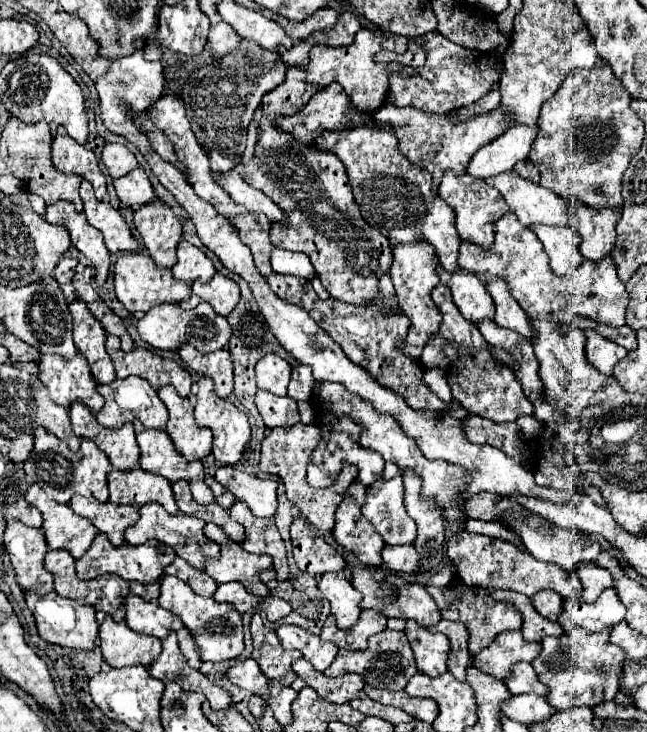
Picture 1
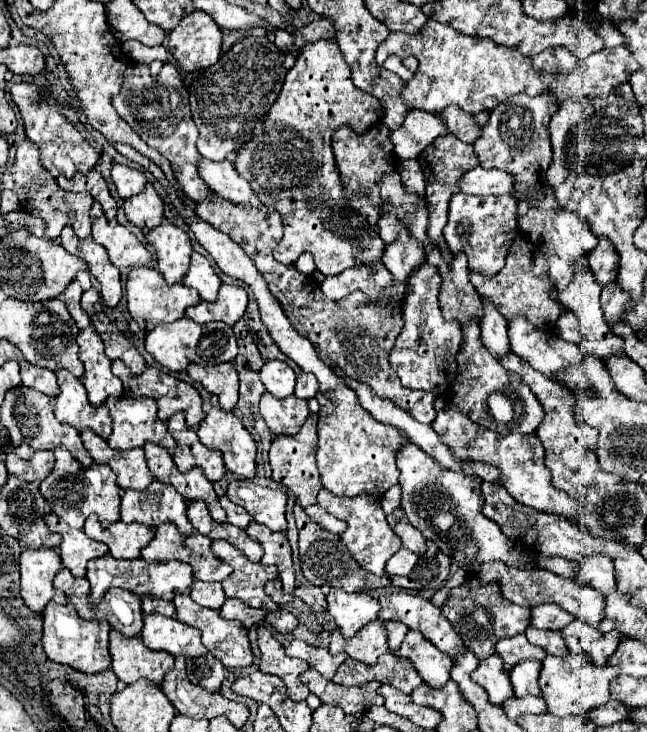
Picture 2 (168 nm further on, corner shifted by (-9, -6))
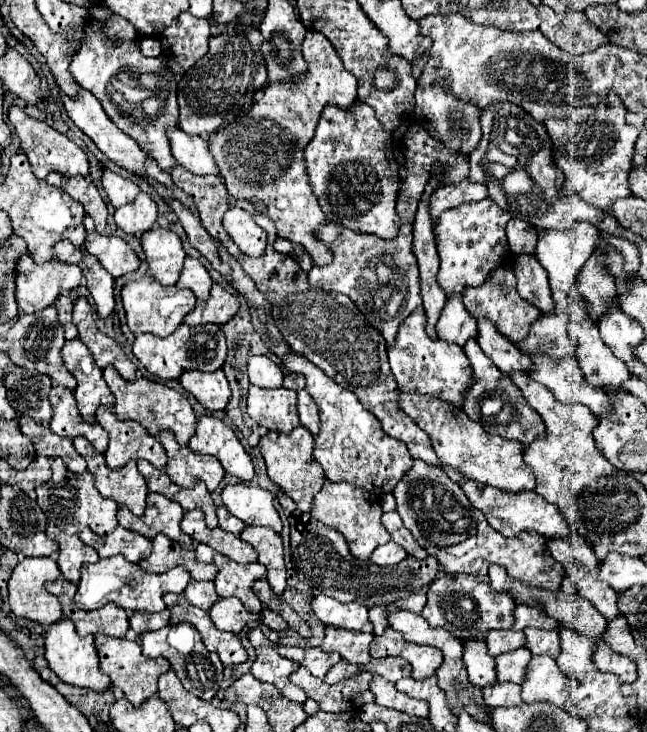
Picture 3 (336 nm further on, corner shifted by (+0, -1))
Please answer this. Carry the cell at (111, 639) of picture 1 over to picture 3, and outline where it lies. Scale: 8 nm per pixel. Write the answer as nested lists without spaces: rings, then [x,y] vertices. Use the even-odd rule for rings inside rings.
[[[95,635],[95,649],[99,655],[99,665],[101,671],[111,679],[113,687],[119,687],[125,697],[135,705],[141,707],[149,697],[157,693],[157,679],[171,669],[169,661],[163,657],[149,659],[141,653],[141,643],[139,641],[129,641],[129,639],[117,639],[109,635]]]

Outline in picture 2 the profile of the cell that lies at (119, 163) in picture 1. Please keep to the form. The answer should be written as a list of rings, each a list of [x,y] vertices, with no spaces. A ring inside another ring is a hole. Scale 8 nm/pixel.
[[[114,164],[112,166],[112,182],[114,182],[116,190],[118,190],[118,196],[128,198],[128,196],[138,194],[144,188],[146,176],[140,170],[128,168],[124,164]]]

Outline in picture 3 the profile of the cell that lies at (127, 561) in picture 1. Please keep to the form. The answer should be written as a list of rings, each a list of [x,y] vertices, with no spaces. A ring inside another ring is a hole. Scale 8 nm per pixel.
[[[123,555],[99,559],[93,565],[81,567],[81,581],[77,585],[75,603],[79,609],[99,609],[107,603],[115,603],[125,611],[143,611],[143,613],[159,613],[165,609],[163,593],[183,593],[189,583],[189,573],[183,567],[175,567],[165,575],[149,575],[141,571],[139,565],[129,563]]]

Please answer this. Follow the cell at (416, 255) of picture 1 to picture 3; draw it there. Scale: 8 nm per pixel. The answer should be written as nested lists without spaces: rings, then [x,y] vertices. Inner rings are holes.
[[[419,307],[411,313],[397,333],[397,343],[389,347],[389,363],[391,371],[397,379],[399,391],[403,393],[427,393],[443,399],[455,407],[463,407],[463,395],[473,383],[473,371],[469,367],[469,359],[459,345],[445,343],[441,339],[429,339],[425,333],[425,311]]]

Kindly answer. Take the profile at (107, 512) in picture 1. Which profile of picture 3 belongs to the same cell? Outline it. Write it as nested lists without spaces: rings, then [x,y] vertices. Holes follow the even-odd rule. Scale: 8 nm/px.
[[[117,527],[113,533],[109,535],[93,535],[93,531],[85,529],[81,531],[79,539],[93,547],[95,551],[99,551],[99,557],[113,557],[113,555],[125,555],[131,563],[139,563],[141,559],[145,559],[153,545],[149,539],[145,539],[143,535],[137,535],[135,531],[129,531],[129,529],[123,529],[123,527]]]

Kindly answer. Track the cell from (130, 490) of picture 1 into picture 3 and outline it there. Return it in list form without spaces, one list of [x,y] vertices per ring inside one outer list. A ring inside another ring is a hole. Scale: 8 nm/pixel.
[[[149,493],[147,497],[147,509],[143,517],[135,517],[127,507],[119,509],[119,525],[127,527],[135,533],[141,533],[147,539],[153,539],[155,535],[167,535],[169,539],[177,541],[181,547],[193,547],[193,539],[181,531],[179,523],[183,519],[183,509],[175,503],[169,503],[169,499],[163,499],[163,495]]]

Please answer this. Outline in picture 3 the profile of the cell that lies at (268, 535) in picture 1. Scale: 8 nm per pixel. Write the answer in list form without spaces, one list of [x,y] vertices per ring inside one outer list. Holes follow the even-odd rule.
[[[245,527],[239,535],[245,543],[251,543],[259,553],[259,561],[267,567],[267,581],[275,595],[285,589],[285,563],[283,563],[283,543],[281,537],[267,527]]]

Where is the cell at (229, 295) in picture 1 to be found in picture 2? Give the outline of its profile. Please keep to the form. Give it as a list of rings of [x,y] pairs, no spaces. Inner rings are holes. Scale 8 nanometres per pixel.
[[[222,284],[218,292],[218,300],[214,304],[200,300],[200,304],[190,306],[186,310],[186,316],[200,324],[210,320],[222,320],[228,326],[234,326],[246,312],[246,304],[248,304],[248,294],[242,286]]]

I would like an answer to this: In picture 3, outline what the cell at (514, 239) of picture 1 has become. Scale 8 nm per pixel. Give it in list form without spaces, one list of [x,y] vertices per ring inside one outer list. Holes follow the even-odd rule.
[[[509,265],[497,267],[481,287],[467,287],[463,293],[463,303],[465,303],[465,309],[475,319],[489,319],[495,325],[495,329],[511,343],[519,343],[521,339],[525,339],[525,335],[529,333],[529,325],[541,315],[537,307],[533,307],[531,303],[527,303],[517,295],[515,275]]]

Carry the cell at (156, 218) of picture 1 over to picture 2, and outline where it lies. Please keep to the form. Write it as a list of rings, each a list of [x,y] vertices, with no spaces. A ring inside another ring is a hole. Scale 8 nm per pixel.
[[[164,220],[160,226],[146,234],[146,242],[152,244],[158,258],[158,270],[168,284],[176,284],[184,278],[190,266],[192,244],[190,236]]]

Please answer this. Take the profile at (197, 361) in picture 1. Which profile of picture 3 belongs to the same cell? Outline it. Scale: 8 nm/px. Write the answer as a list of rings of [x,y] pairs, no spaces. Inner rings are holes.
[[[221,369],[213,373],[203,371],[187,371],[179,379],[181,387],[189,391],[207,411],[221,411],[227,407],[231,399],[231,389]]]

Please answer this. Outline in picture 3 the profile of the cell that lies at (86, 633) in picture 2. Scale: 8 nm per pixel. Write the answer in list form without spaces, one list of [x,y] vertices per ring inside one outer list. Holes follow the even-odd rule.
[[[69,619],[55,623],[45,633],[45,659],[49,663],[49,669],[53,669],[55,675],[69,685],[87,687],[93,691],[105,691],[111,685],[111,681],[99,669],[99,657],[97,657],[95,645],[93,645],[93,635],[79,637],[73,623],[69,623]]]

